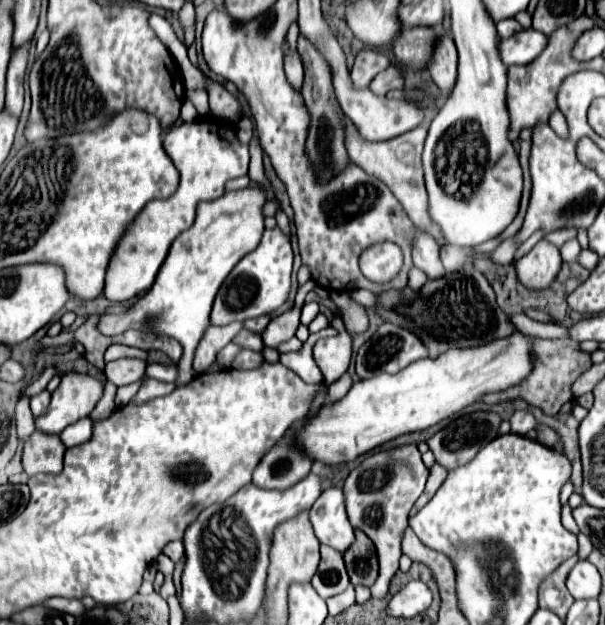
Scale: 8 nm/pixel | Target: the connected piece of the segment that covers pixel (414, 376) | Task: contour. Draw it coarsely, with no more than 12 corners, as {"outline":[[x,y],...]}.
{"outline":[[530,335],[360,379],[302,429],[340,465],[520,385]]}

